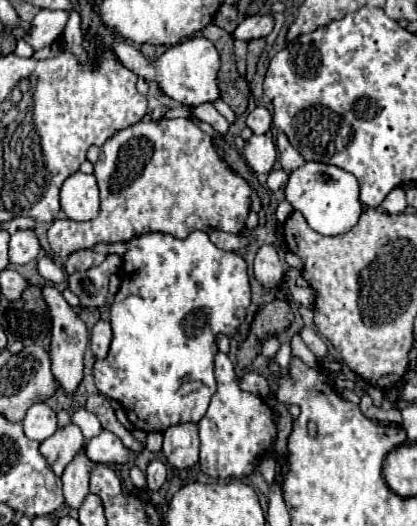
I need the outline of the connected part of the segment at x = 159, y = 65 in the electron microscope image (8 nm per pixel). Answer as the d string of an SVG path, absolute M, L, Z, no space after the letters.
M110 29L108 33L112 35L112 49L116 53L116 57L122 61L124 67L128 67L130 71L134 71L138 77L144 77L146 81L152 81L158 85L158 89L168 95L174 101L182 101L186 105L202 105L206 101L214 101L218 99L218 85L216 85L216 73L220 67L220 59L218 59L218 51L212 45L212 41L208 41L206 37L192 37L180 45L170 47L166 53L162 53L158 59L146 59L136 47L132 47L130 43L126 43L124 39L116 37Z

